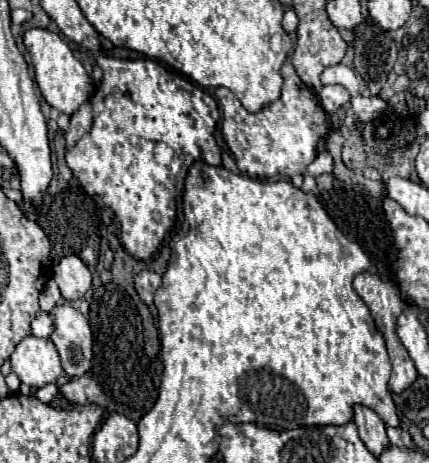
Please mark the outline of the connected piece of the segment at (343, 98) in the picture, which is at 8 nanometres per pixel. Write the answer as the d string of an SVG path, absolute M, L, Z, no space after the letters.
M336 84L336 86L324 86L324 88L320 90L318 98L320 98L324 110L334 114L334 112L338 112L344 104L348 104L350 92L348 92L344 86L338 86L338 84Z

